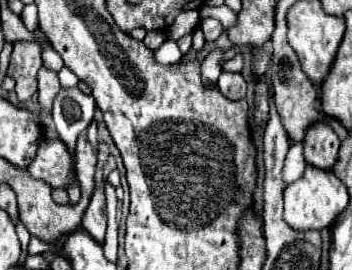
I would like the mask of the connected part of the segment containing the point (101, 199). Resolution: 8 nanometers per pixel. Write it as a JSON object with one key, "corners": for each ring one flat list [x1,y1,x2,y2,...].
{"corners":[[95,188,93,198,89,202,87,212,83,214,83,228,99,242,105,244,105,232,107,232,107,216,105,216,105,192,103,188]]}

